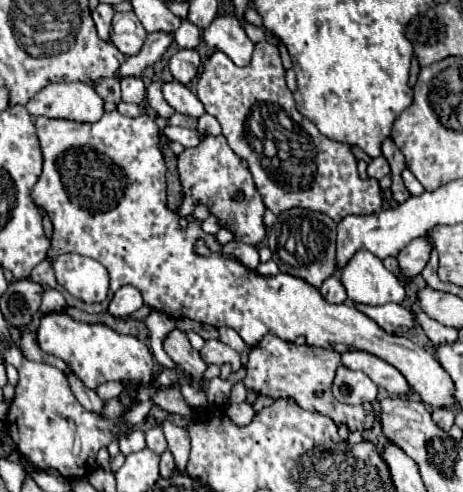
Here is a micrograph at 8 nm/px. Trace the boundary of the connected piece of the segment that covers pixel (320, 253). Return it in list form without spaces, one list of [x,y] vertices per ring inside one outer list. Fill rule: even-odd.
[[[290,208],[278,216],[278,222],[268,232],[268,248],[280,272],[302,278],[314,288],[336,274],[336,222],[320,212]]]

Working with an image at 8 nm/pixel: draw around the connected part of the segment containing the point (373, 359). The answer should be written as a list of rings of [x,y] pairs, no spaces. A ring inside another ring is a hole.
[[[344,352],[342,354],[342,364],[346,368],[352,368],[352,370],[362,370],[366,376],[370,376],[370,380],[376,386],[384,388],[390,394],[398,394],[398,396],[410,394],[410,384],[406,382],[402,372],[396,370],[392,364],[380,360],[374,354],[368,354],[368,352]]]

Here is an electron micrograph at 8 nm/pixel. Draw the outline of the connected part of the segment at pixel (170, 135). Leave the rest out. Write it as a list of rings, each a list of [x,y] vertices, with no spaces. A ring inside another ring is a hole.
[[[164,126],[160,130],[168,140],[174,140],[174,142],[180,142],[184,148],[192,148],[192,146],[198,146],[202,136],[196,132],[196,130],[188,130],[188,128],[182,128],[182,126]]]

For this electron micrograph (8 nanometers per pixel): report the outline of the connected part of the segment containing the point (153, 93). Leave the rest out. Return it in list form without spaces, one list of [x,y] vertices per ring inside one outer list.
[[[152,82],[150,86],[148,86],[148,90],[146,90],[146,100],[148,100],[148,104],[162,116],[162,118],[170,118],[172,114],[174,114],[174,108],[164,100],[164,96],[162,96],[162,82]]]

